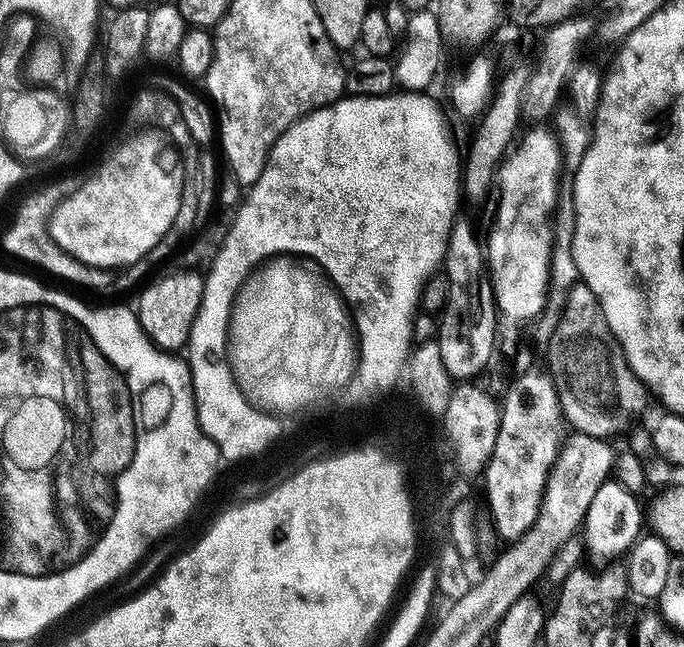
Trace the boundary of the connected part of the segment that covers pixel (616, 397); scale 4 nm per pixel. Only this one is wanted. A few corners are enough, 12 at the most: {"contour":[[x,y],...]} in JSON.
{"contour":[[577,282],[554,362],[565,421],[613,438],[650,393]]}

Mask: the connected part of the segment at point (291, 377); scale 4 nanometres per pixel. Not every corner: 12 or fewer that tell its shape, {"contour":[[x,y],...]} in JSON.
{"contour":[[273,257],[236,296],[228,364],[264,408],[322,404],[352,338],[319,265]]}

